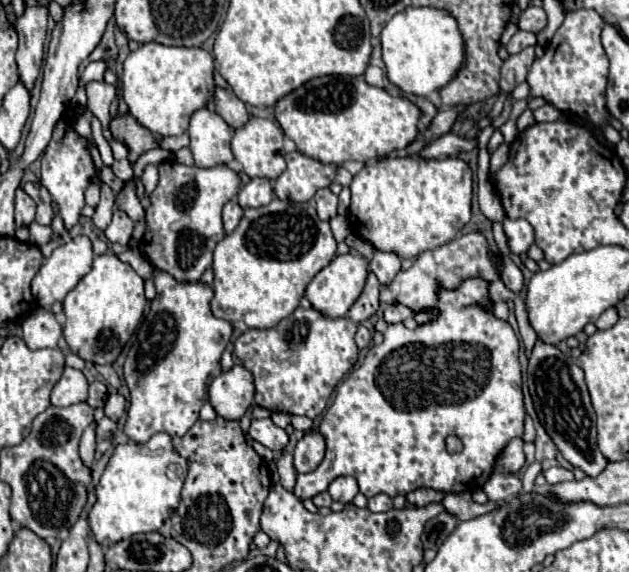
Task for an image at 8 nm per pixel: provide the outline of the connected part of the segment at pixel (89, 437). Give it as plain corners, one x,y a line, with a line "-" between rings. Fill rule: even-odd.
92,422
86,430
84,430
84,436
80,440
80,456
84,460
86,466
92,466
94,462
94,452
96,452
96,422

